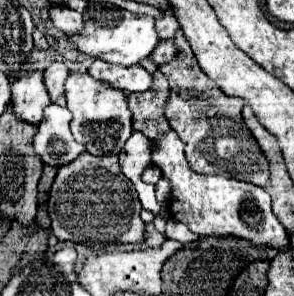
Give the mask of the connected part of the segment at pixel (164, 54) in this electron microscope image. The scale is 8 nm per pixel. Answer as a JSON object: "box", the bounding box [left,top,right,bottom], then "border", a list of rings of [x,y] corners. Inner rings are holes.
{"box":[149,40,175,64],"border":[[[167,40],[167,42],[159,42],[157,44],[157,50],[153,50],[153,54],[149,56],[155,64],[165,64],[165,62],[171,62],[175,58],[175,46],[173,46],[173,40]]]}

